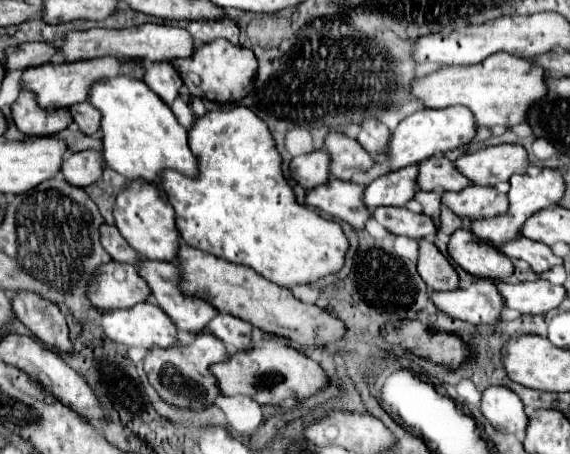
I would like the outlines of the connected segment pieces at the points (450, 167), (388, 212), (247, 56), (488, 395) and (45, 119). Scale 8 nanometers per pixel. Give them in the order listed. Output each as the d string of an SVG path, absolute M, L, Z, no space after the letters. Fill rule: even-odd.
M433 155L425 161L419 163L419 175L417 175L417 185L423 191L461 191L463 187L471 185L459 171L455 171L455 165L443 157L443 155Z
M377 207L373 209L371 217L377 219L393 235L423 239L429 233L435 233L435 225L427 215L413 213L405 207Z
M215 39L211 43L205 43L195 49L195 53L187 59L173 59L173 67L179 71L183 83L189 87L189 93L193 97L209 99L215 103L233 103L243 99L247 91L251 89L251 79L255 77L255 55L253 51L233 45L227 39Z
M489 385L481 397L483 417L499 431L523 435L527 429L527 415L519 395L503 385Z
M21 91L17 101L11 105L11 119L15 127L25 135L47 137L57 135L65 127L69 127L71 113L67 109L51 109L43 111L27 91Z

